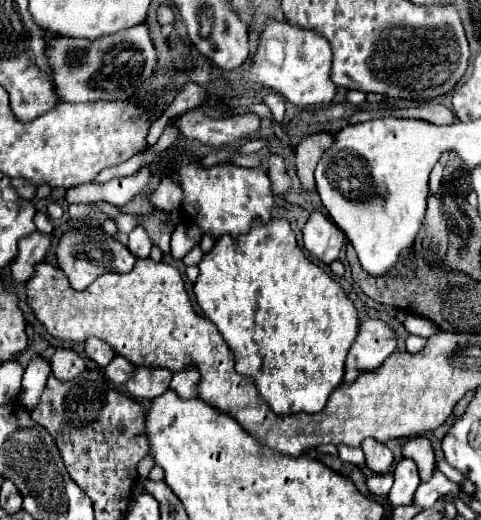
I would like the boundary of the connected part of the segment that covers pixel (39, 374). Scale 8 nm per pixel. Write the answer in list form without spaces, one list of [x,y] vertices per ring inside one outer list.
[[[43,358],[31,360],[31,364],[27,366],[27,370],[23,374],[21,392],[19,392],[19,402],[23,404],[25,410],[31,412],[39,404],[39,398],[41,398],[41,392],[45,390],[49,374],[51,374],[49,362],[45,362]]]

